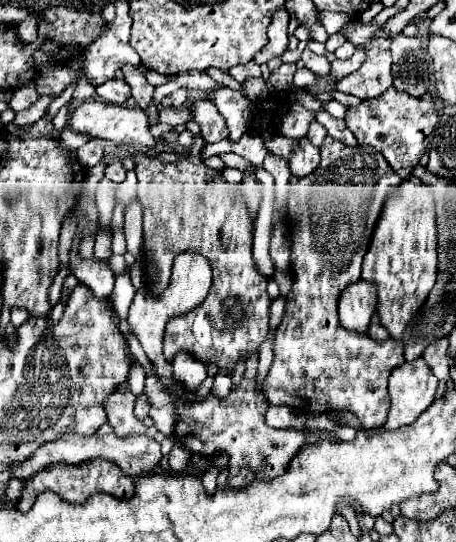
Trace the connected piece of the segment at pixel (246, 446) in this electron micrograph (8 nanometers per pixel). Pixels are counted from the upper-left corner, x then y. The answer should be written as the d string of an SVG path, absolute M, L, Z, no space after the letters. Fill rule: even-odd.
M243 378L241 384L235 386L227 394L227 398L221 398L221 400L215 396L207 396L197 400L197 404L191 404L191 406L185 406L179 398L175 400L177 400L175 436L187 450L197 452L201 456L211 456L221 452L227 454L231 460L231 472L229 472L231 486L243 486L245 482L251 482L251 478L255 478L253 470L257 470L257 478L261 480L283 474L289 460L305 444L303 432L277 430L265 424L267 406L264 401L267 399L256 378Z

